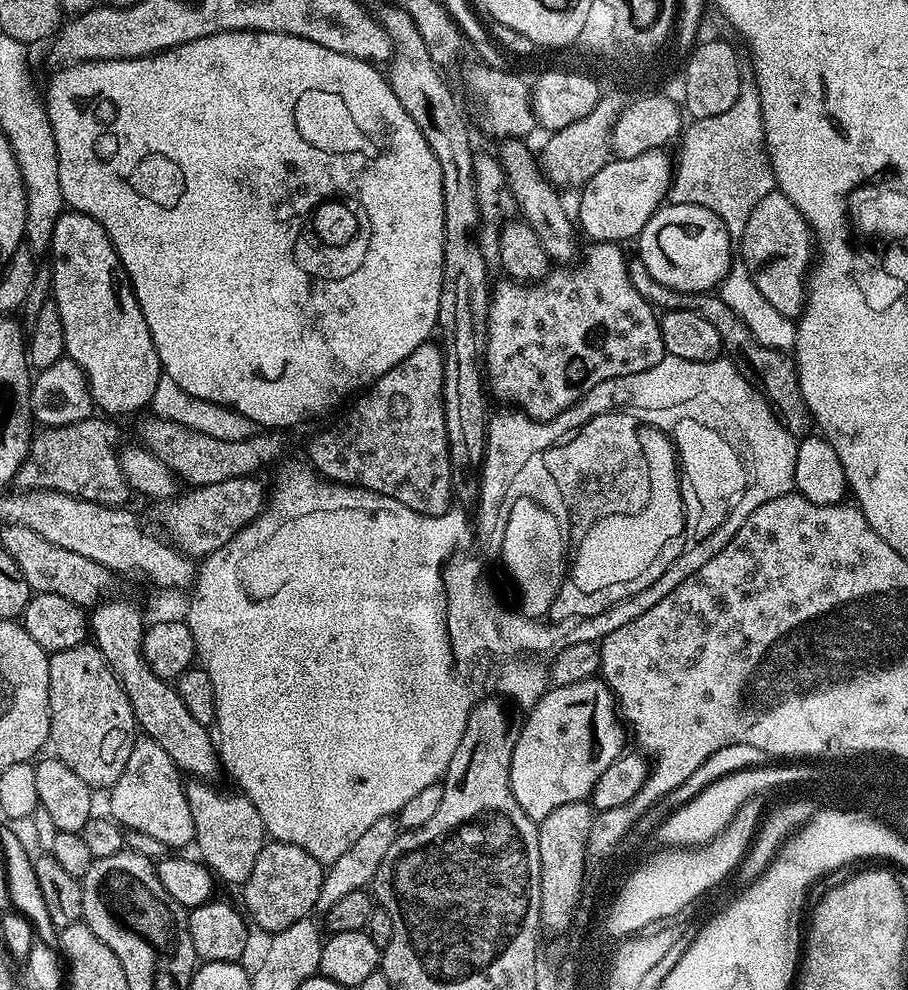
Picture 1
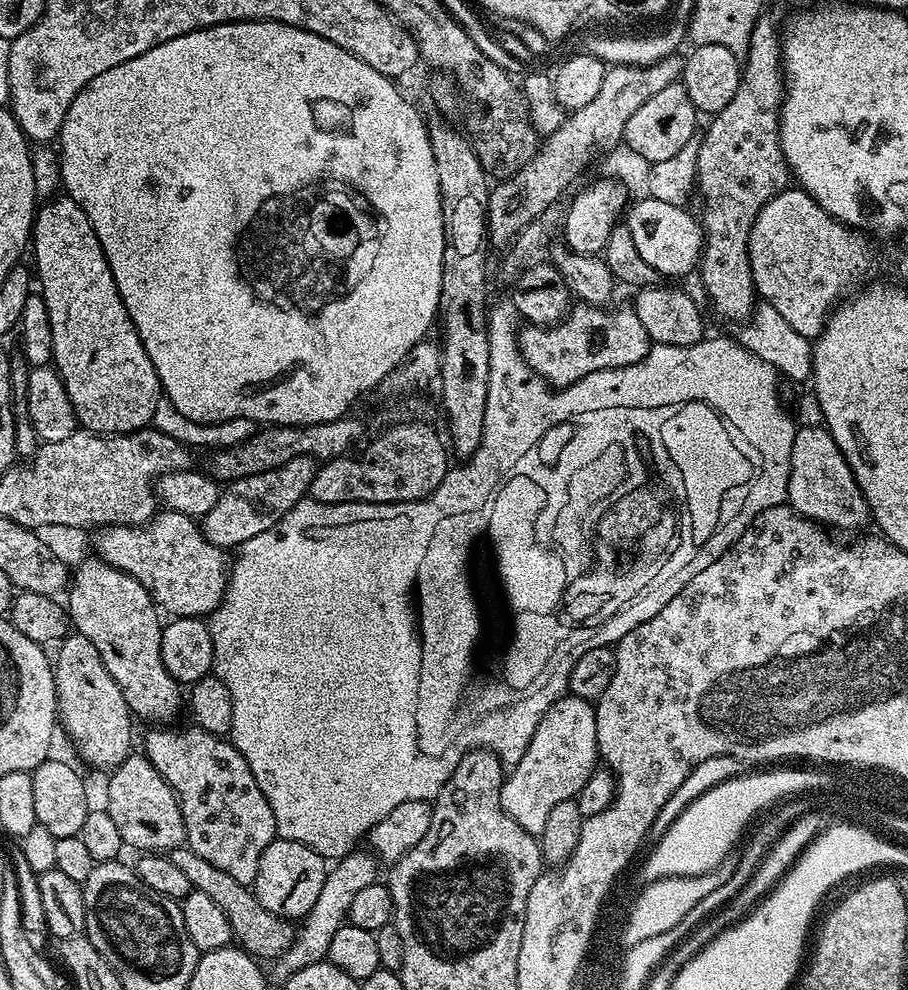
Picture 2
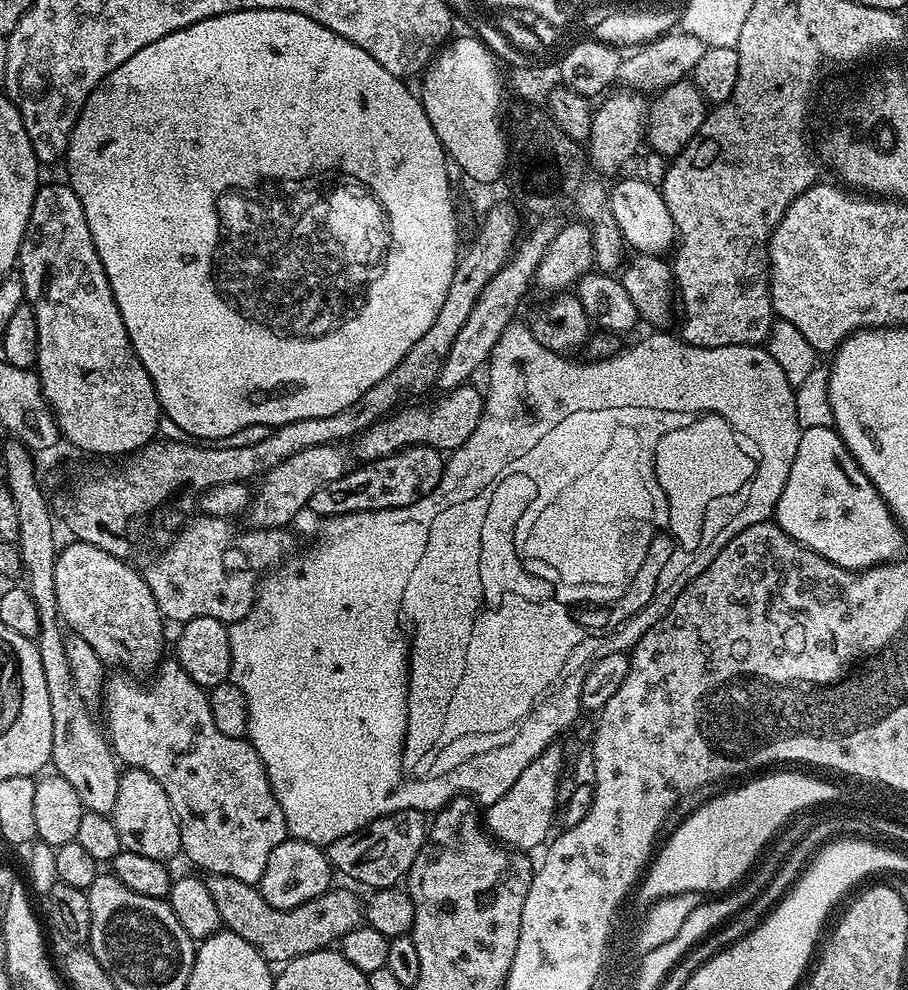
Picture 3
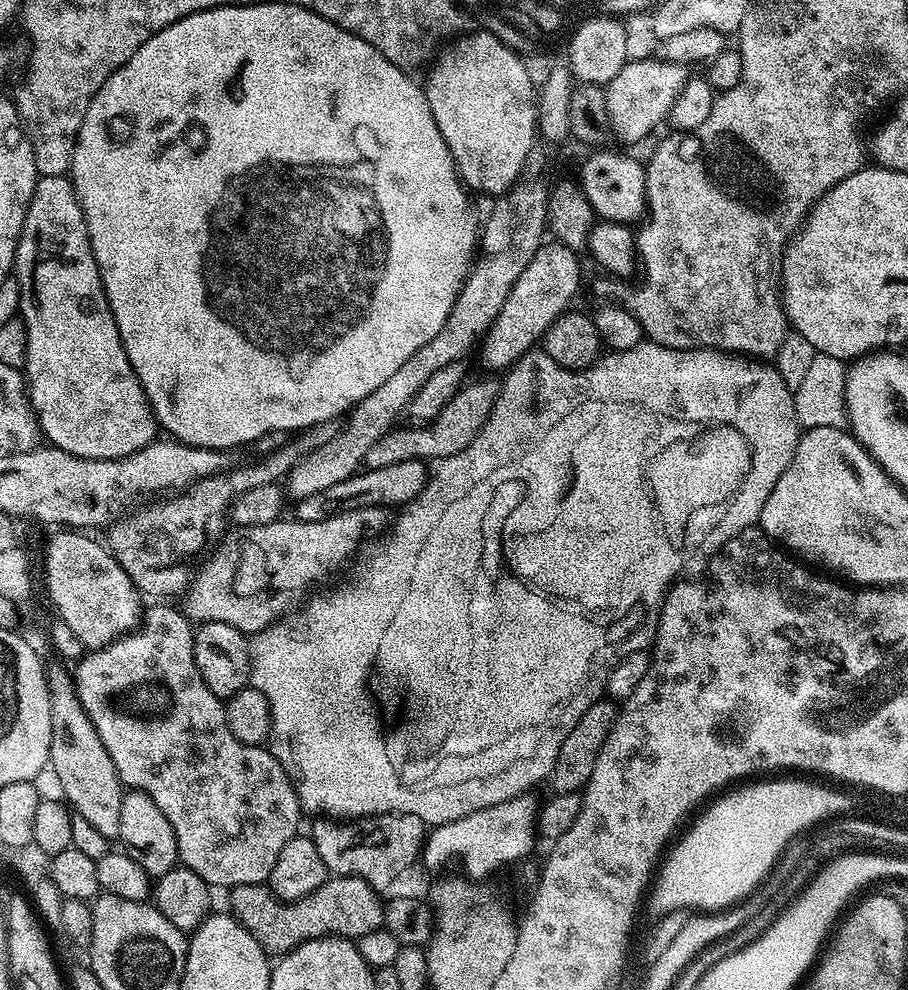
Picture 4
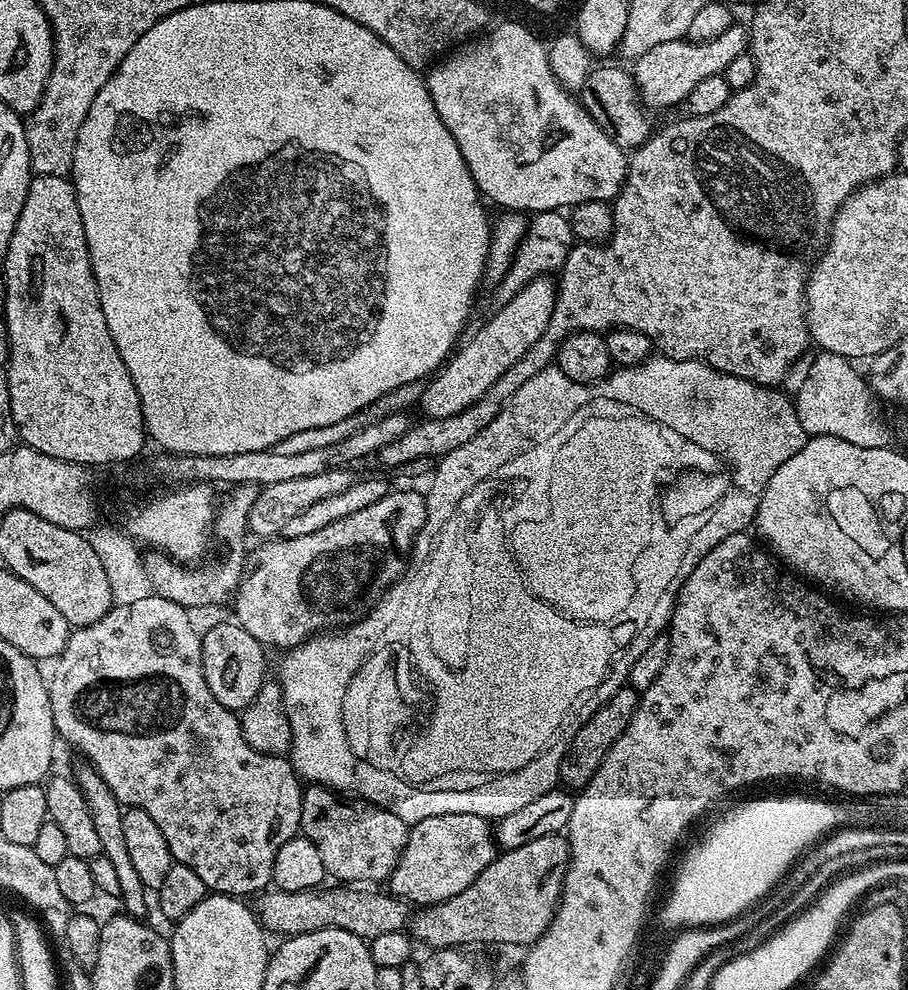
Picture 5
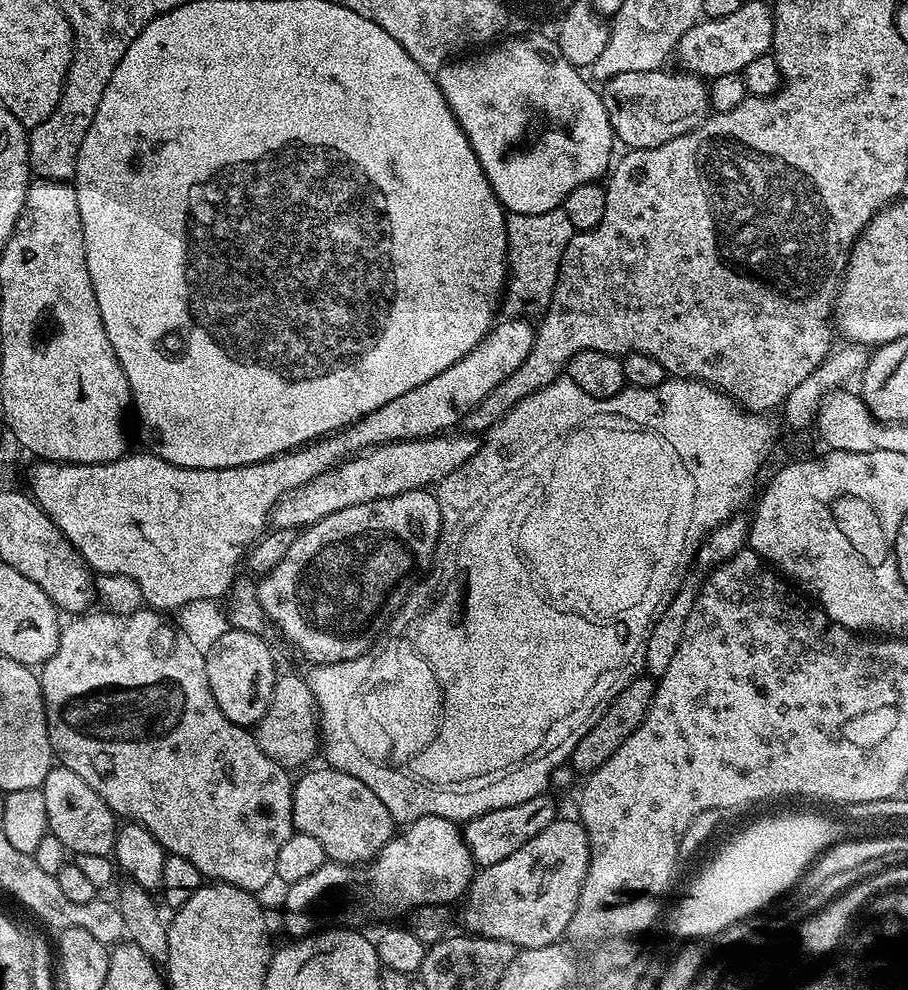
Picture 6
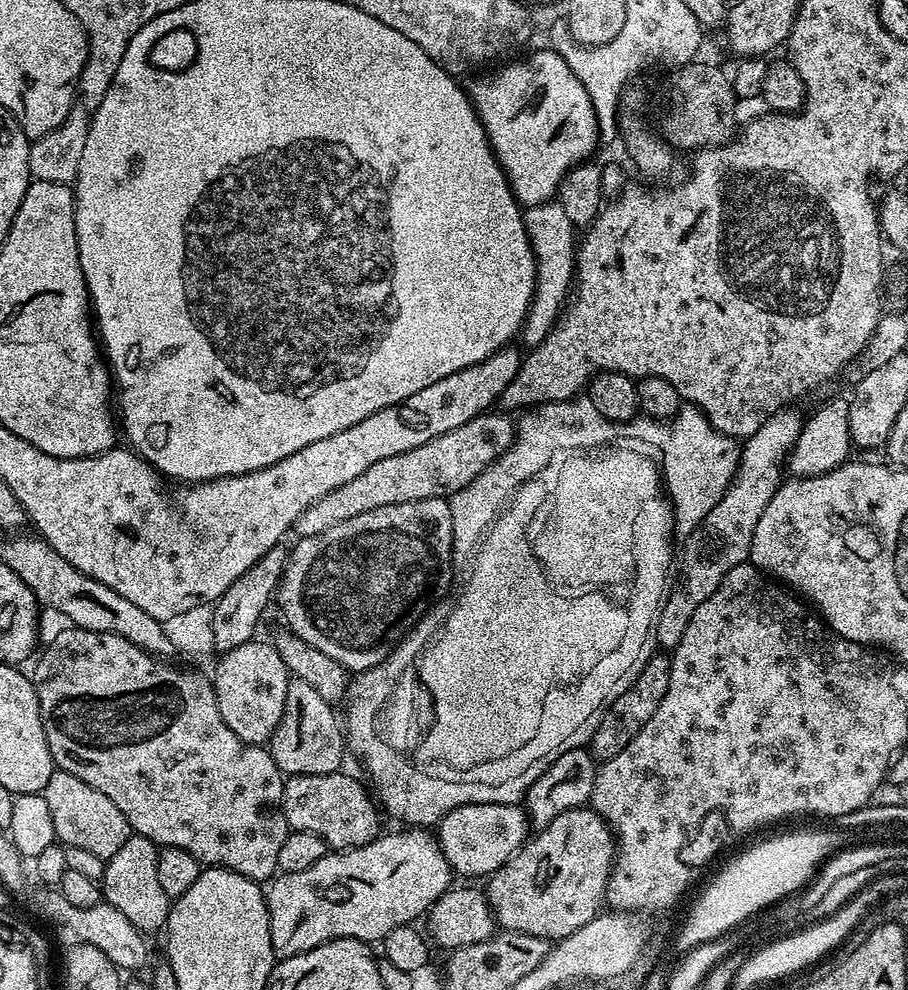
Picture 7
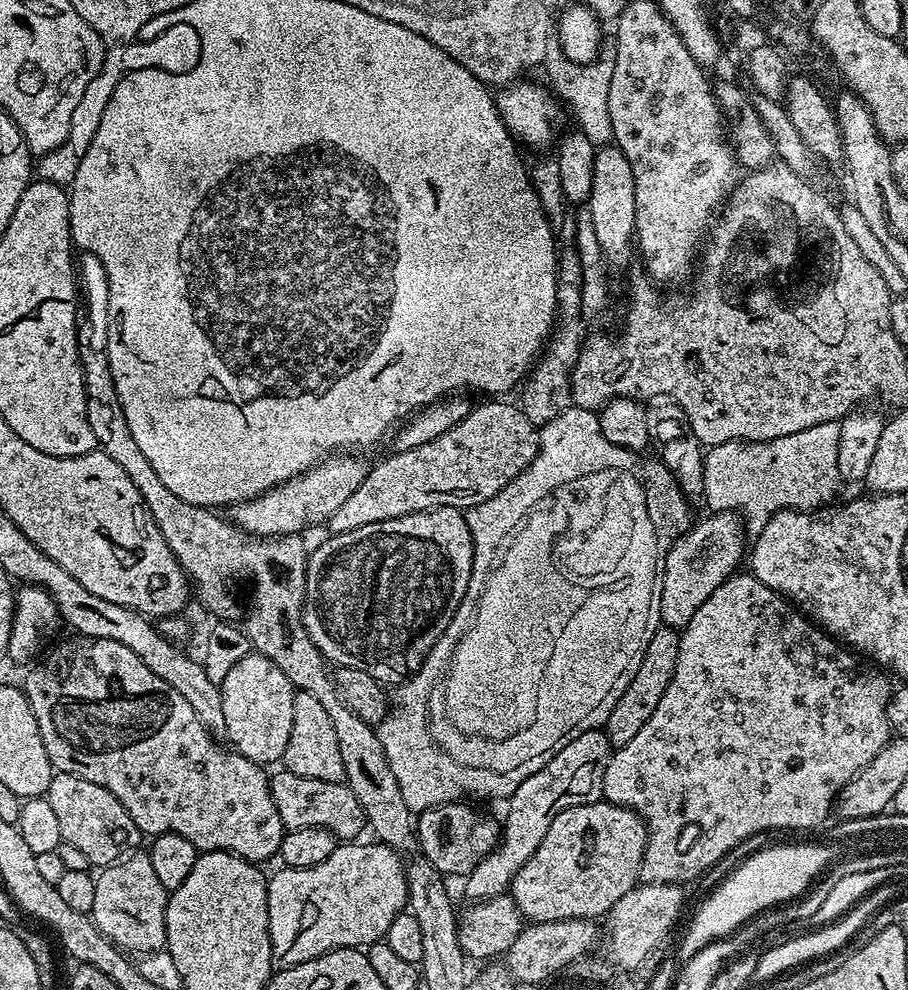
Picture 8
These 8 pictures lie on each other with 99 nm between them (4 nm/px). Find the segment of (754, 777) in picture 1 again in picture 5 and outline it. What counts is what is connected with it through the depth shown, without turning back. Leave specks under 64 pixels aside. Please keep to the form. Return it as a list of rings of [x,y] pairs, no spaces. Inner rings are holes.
[[[760,796],[757,800],[744,800],[741,804],[736,804],[729,810],[725,816],[720,816],[708,829],[704,832],[704,837],[689,850],[684,856],[684,861],[680,864],[680,869],[676,872],[676,877],[672,880],[672,889],[668,892],[668,897],[664,900],[664,905],[660,908],[660,920],[666,927],[672,928],[671,930],[683,930],[689,926],[711,926],[713,924],[725,923],[737,916],[741,912],[753,907],[757,901],[763,900],[772,889],[785,879],[786,873],[800,858],[813,847],[821,838],[835,833],[839,829],[847,829],[849,826],[857,823],[856,816],[858,817],[857,809],[851,808],[848,804],[835,804],[834,801],[828,800],[815,800],[812,796]]]

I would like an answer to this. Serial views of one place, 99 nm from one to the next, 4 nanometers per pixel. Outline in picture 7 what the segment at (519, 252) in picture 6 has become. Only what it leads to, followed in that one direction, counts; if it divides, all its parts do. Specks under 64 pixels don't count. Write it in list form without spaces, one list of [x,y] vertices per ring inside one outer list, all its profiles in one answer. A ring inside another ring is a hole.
[[[551,200],[545,204],[534,204],[523,211],[524,225],[530,238],[532,252],[536,260],[535,294],[528,308],[527,318],[521,328],[521,341],[528,348],[541,344],[556,324],[567,303],[575,277],[575,254],[578,234],[562,206]]]

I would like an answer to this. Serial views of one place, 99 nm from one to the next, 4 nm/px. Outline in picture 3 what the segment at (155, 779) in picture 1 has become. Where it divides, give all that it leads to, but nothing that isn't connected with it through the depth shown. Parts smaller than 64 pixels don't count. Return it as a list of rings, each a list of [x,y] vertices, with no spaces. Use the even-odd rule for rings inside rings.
[[[125,767],[119,775],[117,797],[110,815],[118,830],[121,849],[134,854],[142,854],[145,858],[154,858],[165,862],[171,861],[171,856],[175,852],[181,851],[180,824],[176,820],[176,815],[172,812],[170,798],[166,798],[166,790],[162,790],[162,786],[158,786],[158,782],[154,782],[154,778],[150,774],[146,774],[146,770],[141,768]]]

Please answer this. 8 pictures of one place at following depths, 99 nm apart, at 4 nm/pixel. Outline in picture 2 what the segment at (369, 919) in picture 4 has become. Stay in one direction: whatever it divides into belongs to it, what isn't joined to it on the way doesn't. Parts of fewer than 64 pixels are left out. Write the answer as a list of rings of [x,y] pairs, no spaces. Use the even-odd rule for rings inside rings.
[[[181,846],[168,853],[171,861],[182,874],[186,874],[193,889],[209,895],[222,910],[226,911],[235,941],[254,958],[274,960],[282,955],[286,949],[296,941],[296,928],[293,921],[283,916],[271,915],[260,902],[257,901],[255,891],[247,884],[235,881],[230,874],[223,873],[210,862],[194,854],[192,848]]]

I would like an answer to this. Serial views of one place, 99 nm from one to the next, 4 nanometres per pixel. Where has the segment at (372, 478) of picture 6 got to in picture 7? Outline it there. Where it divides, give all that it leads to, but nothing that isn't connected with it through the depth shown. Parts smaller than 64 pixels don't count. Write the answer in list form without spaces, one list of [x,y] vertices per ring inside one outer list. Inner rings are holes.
[[[489,410],[481,416],[470,418],[470,422],[462,422],[458,430],[438,434],[438,438],[430,438],[430,442],[422,446],[414,446],[414,450],[394,454],[394,458],[382,458],[382,462],[374,462],[374,466],[370,466],[366,474],[358,474],[358,478],[346,482],[346,486],[338,486],[338,490],[318,498],[314,506],[302,510],[294,529],[295,535],[302,537],[322,534],[330,530],[330,526],[338,526],[338,522],[346,522],[358,514],[366,514],[366,510],[378,510],[378,506],[394,506],[398,502],[418,502],[422,498],[438,498],[439,496],[450,498],[455,492],[460,492],[466,486],[470,486],[470,482],[474,482],[474,478],[478,478],[482,470],[491,466],[511,446],[513,440],[516,439],[516,429],[512,419],[511,415],[503,411]]]

